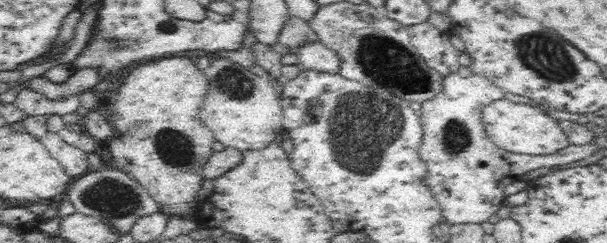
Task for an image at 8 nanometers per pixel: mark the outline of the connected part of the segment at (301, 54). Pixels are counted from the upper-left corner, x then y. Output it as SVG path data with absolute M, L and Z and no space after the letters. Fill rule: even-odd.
M313 38L294 50L297 54L297 59L299 59L298 67L301 71L315 70L332 72L333 74L338 73L339 56L331 48L315 41Z

